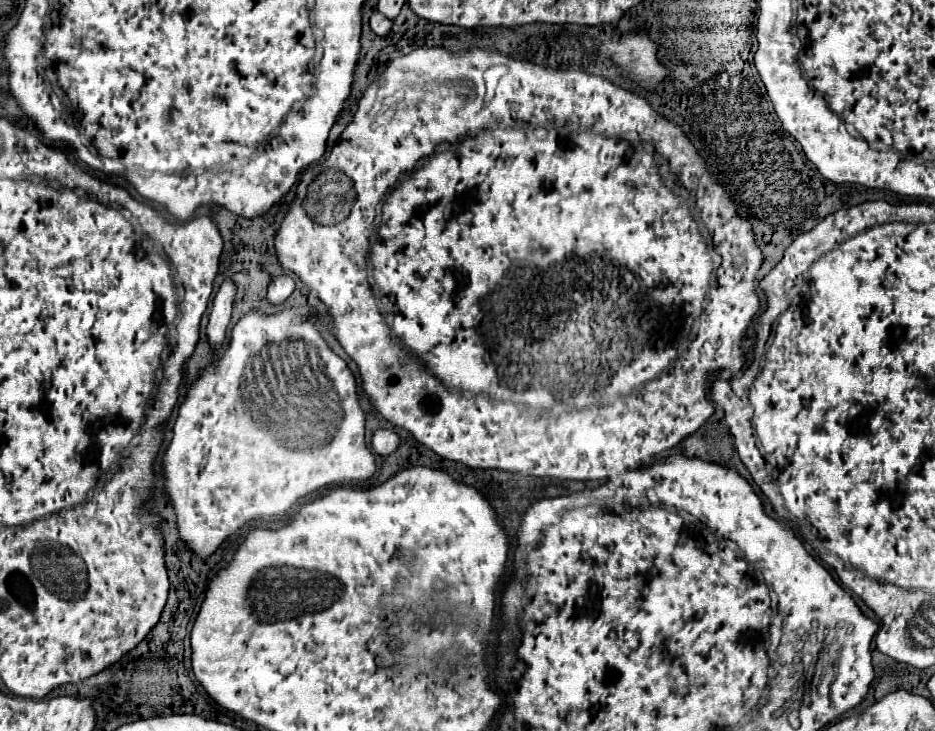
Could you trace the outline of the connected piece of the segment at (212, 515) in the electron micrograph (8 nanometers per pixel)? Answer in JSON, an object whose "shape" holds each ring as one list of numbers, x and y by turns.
{"shape":[[309,307,283,309,281,313,275,313,275,315,265,315,259,309,251,309,245,317,241,317,233,325,229,345,223,351,219,351,215,361,201,371,201,375,187,389,183,403,179,405,179,413,177,413,177,419,173,425,173,439,161,461,163,491,175,509,179,539,199,559,207,559,209,555,213,555,229,535,233,535,237,529,241,529,251,519,285,517,287,511,301,497,309,495,311,491,317,491,323,485,331,485,331,483,339,483,339,481,367,481,375,473,375,457,367,449,367,443,365,443,365,413,359,405,357,381,355,381,353,373,349,371,347,363,329,349,329,345,325,343,325,339,321,337,315,324,303,319,305,311,311,311,311,309]]}

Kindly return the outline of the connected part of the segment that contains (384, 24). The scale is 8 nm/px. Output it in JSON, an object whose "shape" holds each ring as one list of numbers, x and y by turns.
{"shape":[[375,11,371,15,371,29,375,35,387,35,389,29,393,27,393,21,389,21,385,15,381,15,379,11]]}

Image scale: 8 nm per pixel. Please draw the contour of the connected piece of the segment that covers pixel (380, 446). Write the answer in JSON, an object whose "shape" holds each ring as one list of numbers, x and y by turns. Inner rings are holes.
{"shape":[[379,429,379,431,375,431,371,445,373,445,375,453,389,455,399,447,399,435,393,431,387,431,387,429]]}

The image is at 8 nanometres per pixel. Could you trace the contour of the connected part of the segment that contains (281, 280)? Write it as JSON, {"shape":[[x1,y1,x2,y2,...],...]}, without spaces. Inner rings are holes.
{"shape":[[281,275,281,277,275,277,271,283,269,283,269,289,267,289,267,299,273,303,273,305,279,305,283,303,295,289,295,281,287,275]]}

